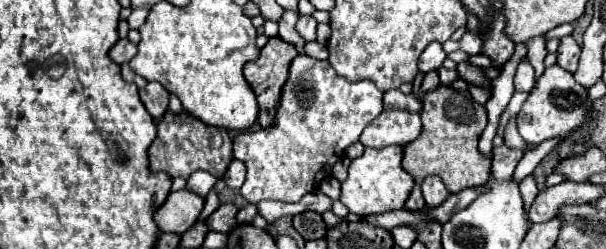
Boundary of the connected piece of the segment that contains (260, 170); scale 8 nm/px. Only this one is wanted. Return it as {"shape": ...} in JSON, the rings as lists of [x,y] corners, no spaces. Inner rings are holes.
{"shape":[[[303,54],[297,56],[291,62],[289,78],[281,90],[279,106],[275,110],[275,124],[257,132],[243,130],[233,142],[235,158],[245,162],[247,166],[247,180],[241,186],[241,196],[251,204],[257,204],[261,200],[299,202],[303,194],[315,192],[319,182],[331,174],[333,164],[341,160],[345,148],[357,142],[365,126],[383,110],[381,98],[383,92],[379,92],[379,88],[371,80],[351,84],[345,78],[339,78],[327,60],[315,60]]]}

